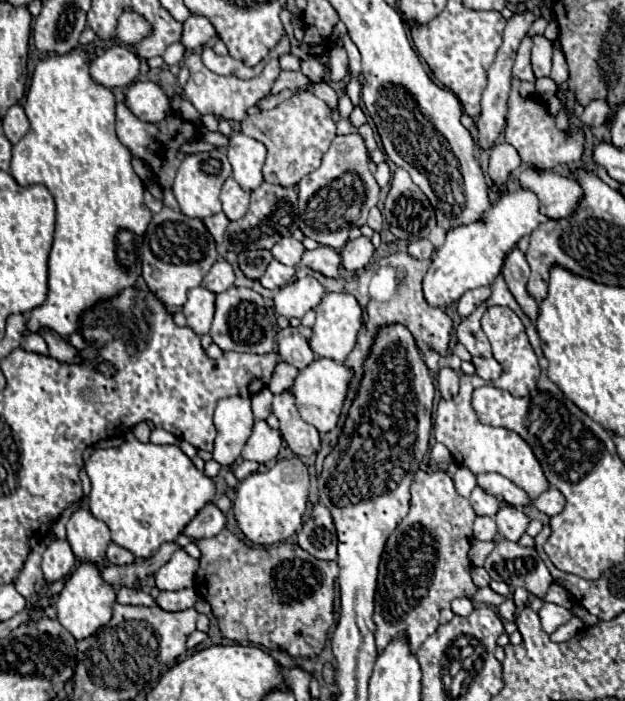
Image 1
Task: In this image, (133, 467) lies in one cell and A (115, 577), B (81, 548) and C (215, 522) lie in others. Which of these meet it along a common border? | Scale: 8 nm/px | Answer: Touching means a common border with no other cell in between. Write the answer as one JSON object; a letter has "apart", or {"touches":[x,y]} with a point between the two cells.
{"A":{"touches":[156,550]},"B":{"touches":[101,520]},"C":{"touches":[195,515]}}

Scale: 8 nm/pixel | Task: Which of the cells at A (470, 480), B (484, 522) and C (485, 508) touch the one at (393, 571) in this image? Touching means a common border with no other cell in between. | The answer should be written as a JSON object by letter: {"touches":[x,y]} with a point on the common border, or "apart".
{"A":{"touches":[456,489]},"B":{"touches":[472,526]},"C":{"touches":[472,506]}}

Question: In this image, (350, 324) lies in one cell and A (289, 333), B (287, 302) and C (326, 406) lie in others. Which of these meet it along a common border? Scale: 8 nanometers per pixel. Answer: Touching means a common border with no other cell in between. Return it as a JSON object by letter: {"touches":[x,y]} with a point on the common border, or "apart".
{"A":{"touches":[310,345]},"B":{"touches":[320,300]},"C":{"touches":[330,358]}}

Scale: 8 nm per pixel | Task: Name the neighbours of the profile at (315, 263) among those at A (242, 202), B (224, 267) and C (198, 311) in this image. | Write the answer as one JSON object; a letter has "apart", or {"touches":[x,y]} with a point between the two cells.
{"A":"apart","B":"apart","C":"apart"}

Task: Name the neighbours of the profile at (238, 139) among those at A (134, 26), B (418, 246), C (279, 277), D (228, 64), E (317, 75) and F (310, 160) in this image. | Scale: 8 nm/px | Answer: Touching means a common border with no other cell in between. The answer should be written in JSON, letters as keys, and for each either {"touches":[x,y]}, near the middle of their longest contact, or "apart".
{"A":"apart","B":"apart","C":"apart","D":"apart","E":"apart","F":{"touches":[259,142]}}

